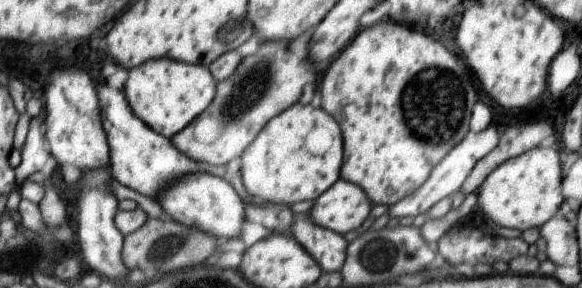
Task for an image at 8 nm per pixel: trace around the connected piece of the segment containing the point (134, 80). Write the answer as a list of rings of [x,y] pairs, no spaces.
[[[159,58],[157,62],[145,62],[145,66],[129,70],[129,76],[123,82],[123,90],[124,97],[129,98],[128,105],[133,114],[152,127],[157,134],[169,139],[208,108],[215,94],[215,84],[205,66],[191,66]]]

